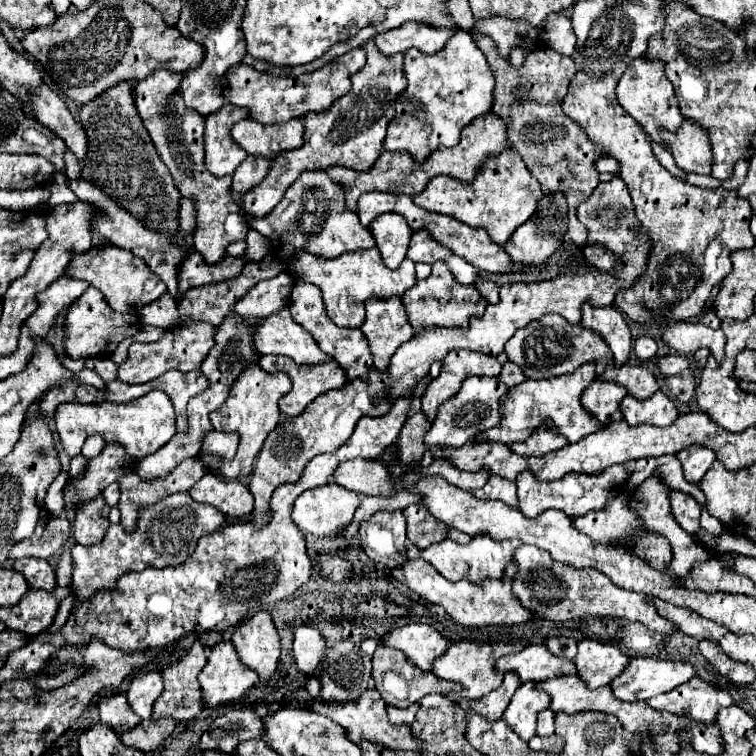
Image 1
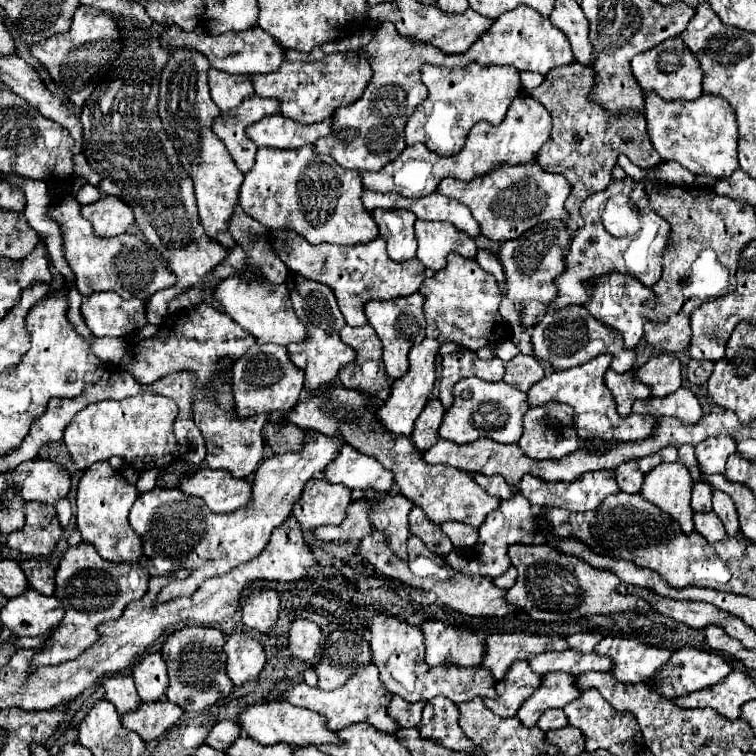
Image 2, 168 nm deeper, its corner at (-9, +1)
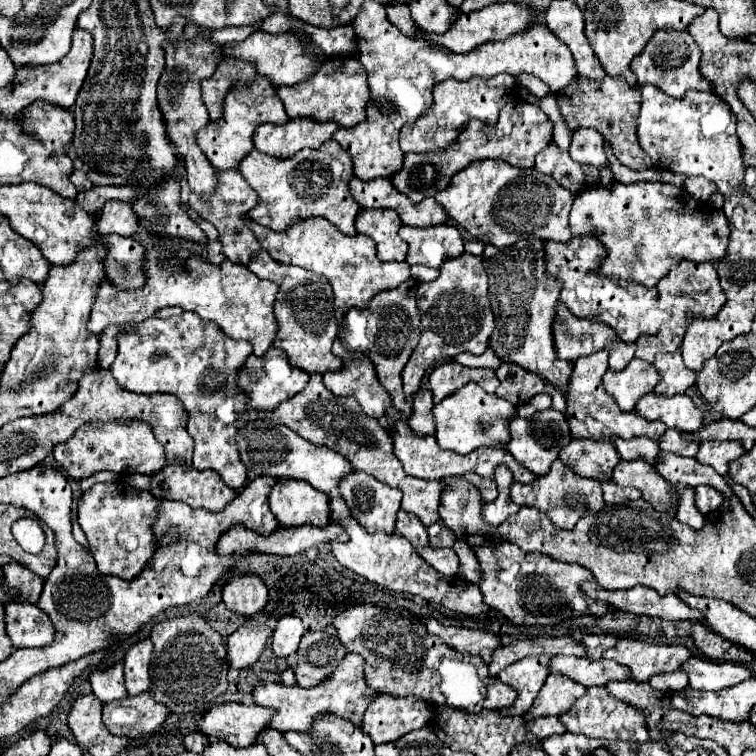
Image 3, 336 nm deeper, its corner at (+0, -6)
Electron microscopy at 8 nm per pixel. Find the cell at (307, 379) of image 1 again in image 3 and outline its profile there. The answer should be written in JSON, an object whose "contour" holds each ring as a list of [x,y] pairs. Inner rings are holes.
{"contour":[[[264,249],[250,259],[248,269],[260,279],[276,281],[276,285],[280,287],[274,303],[278,335],[272,345],[284,349],[288,353],[290,363],[310,375],[340,369],[342,361],[336,355],[332,355],[332,343],[338,335],[338,323],[334,317],[334,295],[328,279],[302,267],[292,267],[272,261]]]}

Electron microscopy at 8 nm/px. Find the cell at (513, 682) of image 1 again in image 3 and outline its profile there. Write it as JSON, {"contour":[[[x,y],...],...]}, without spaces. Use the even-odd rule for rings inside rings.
{"contour":[[[548,655],[526,657],[498,673],[498,679],[502,683],[506,683],[518,691],[516,703],[510,709],[502,709],[500,711],[502,715],[524,715],[532,707],[538,691],[542,689],[546,677],[550,675],[548,659],[550,659]]]}

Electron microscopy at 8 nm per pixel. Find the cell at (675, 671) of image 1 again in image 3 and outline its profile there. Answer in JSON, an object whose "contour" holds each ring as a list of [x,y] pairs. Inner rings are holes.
{"contour":[[[690,657],[682,669],[688,673],[690,687],[698,691],[720,691],[754,677],[754,671],[742,663],[712,663],[700,657]]]}

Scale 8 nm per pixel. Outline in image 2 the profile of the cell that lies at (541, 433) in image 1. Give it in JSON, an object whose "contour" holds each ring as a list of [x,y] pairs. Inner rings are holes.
{"contour":[[[547,402],[543,406],[529,408],[525,418],[523,418],[523,424],[525,424],[523,436],[517,444],[529,458],[537,458],[537,460],[563,458],[563,456],[567,456],[579,448],[575,424],[573,424],[573,408],[569,404]]]}

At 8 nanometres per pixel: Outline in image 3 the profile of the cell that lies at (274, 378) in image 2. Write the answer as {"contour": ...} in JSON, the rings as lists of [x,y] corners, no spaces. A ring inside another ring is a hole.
{"contour":[[[270,347],[262,357],[250,355],[246,365],[238,373],[238,385],[242,391],[248,393],[248,407],[252,409],[274,409],[282,401],[288,401],[290,397],[300,393],[306,387],[308,379],[310,375],[300,371],[298,367],[292,367],[286,351],[280,351],[276,347]]]}

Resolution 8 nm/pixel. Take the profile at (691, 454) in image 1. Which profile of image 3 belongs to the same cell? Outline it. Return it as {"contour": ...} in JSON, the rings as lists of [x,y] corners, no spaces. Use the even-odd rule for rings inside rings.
{"contour":[[[712,439],[712,441],[700,443],[696,459],[704,465],[714,467],[722,475],[726,475],[728,473],[728,463],[732,459],[738,459],[742,453],[746,453],[746,451],[738,441],[716,441],[716,439]]]}

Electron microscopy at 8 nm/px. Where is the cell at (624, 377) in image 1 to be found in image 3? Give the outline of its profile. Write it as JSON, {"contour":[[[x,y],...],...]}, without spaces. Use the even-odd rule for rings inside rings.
{"contour":[[[680,351],[674,353],[658,353],[656,355],[656,369],[662,375],[662,381],[656,385],[656,393],[662,395],[676,395],[686,393],[688,387],[696,383],[696,373],[684,367]]]}

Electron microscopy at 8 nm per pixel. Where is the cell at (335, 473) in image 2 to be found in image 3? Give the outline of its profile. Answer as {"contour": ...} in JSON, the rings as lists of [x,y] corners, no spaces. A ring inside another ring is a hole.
{"contour":[[[270,419],[248,421],[244,427],[240,427],[236,433],[236,447],[240,451],[242,463],[248,469],[250,481],[266,475],[274,479],[302,479],[318,491],[332,493],[338,487],[340,479],[354,471],[352,465],[344,463],[344,457],[340,457],[338,453],[332,453],[328,447],[310,443],[292,429],[272,423]]]}

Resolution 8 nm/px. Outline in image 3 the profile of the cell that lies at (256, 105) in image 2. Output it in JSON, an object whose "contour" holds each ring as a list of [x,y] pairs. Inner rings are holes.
{"contour":[[[257,73],[256,79],[250,83],[235,81],[234,84],[231,93],[228,93],[224,99],[222,119],[208,123],[196,135],[198,147],[210,159],[212,167],[218,171],[238,169],[238,163],[254,149],[252,135],[254,135],[258,125],[262,125],[262,123],[274,123],[274,125],[288,123],[288,115],[284,111],[284,105],[280,103],[280,97],[276,95],[276,85],[269,78]]]}

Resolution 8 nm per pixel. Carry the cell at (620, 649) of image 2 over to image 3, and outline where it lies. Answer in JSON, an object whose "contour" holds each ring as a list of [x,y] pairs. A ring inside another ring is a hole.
{"contour":[[[620,639],[616,647],[604,653],[604,657],[630,667],[634,681],[648,681],[656,673],[676,671],[692,657],[692,653],[684,645],[650,645],[644,641]]]}

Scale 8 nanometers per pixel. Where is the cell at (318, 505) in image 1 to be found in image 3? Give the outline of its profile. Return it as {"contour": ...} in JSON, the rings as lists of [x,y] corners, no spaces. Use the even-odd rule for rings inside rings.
{"contour":[[[280,479],[270,491],[270,509],[280,525],[316,525],[330,523],[330,499],[326,493],[316,491],[304,481]]]}

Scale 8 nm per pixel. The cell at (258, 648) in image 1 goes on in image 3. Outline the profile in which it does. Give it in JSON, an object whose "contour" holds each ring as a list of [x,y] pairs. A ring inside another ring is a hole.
{"contour":[[[236,571],[222,589],[222,601],[230,611],[250,617],[266,607],[268,589],[256,573]]]}

